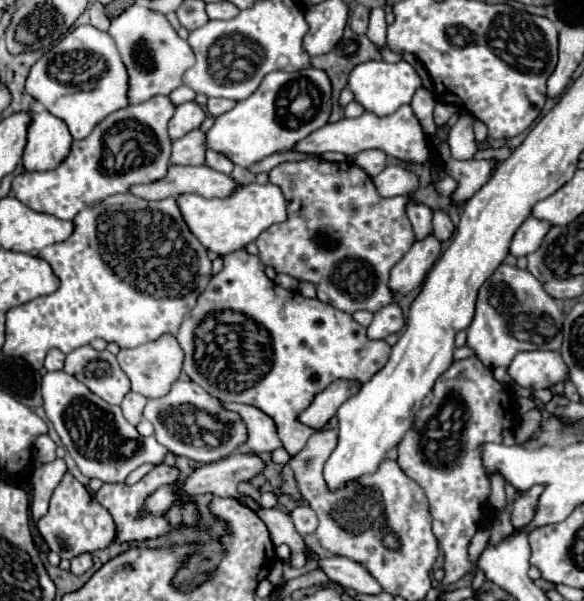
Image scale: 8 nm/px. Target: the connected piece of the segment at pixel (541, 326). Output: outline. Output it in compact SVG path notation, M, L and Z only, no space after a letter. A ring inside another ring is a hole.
M502 264L480 288L480 300L476 300L476 314L466 330L466 346L470 346L476 352L478 360L488 368L510 366L512 358L520 350L558 350L562 344L562 320L564 312L558 302L544 292L542 284L528 270Z

